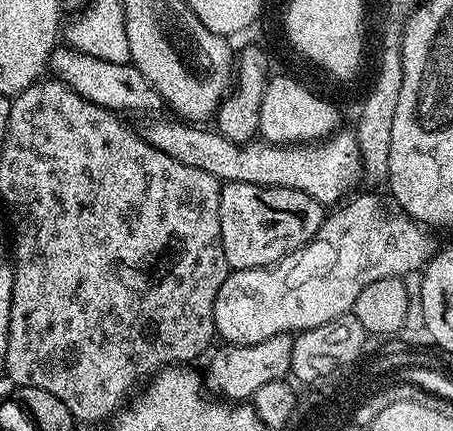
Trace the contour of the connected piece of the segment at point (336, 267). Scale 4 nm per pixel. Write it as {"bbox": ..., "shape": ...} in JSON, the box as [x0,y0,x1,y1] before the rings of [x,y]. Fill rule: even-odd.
{"bbox":[214,194,436,344],"shape":[[[361,194],[331,209],[314,239],[301,250],[294,250],[269,268],[227,273],[214,305],[214,328],[223,343],[260,344],[260,340],[277,334],[311,330],[317,322],[351,313],[357,296],[373,281],[405,279],[406,274],[417,275],[425,267],[436,250],[426,235],[427,227],[409,218],[393,198]]]}

